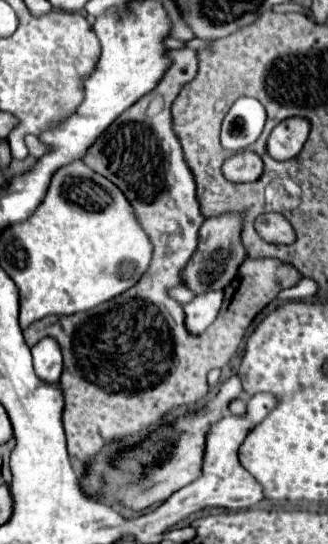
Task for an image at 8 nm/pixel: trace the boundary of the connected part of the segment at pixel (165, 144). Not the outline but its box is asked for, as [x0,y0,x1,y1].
[23,47,301,463]

